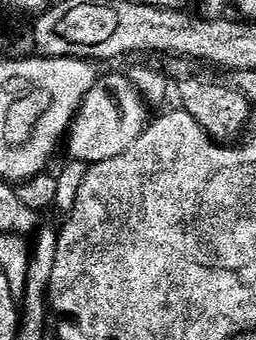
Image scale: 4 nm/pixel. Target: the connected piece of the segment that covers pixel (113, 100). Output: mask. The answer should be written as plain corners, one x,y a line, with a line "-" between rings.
125,72
114,73
111,77
104,78
103,81
97,80
92,91
88,91
88,95
70,127
68,149
70,145
71,155
78,161
86,161
87,166
99,165
101,161
116,159
116,155
124,155
124,151
128,151
128,147
132,147
132,143
136,143
136,139
140,139
140,135
151,120
151,110
148,108
146,100
142,98
140,91
130,81
129,76

